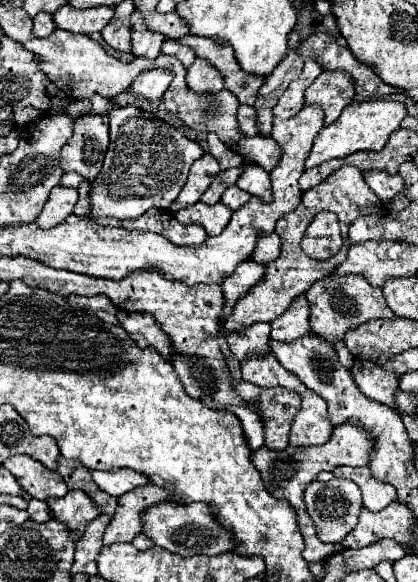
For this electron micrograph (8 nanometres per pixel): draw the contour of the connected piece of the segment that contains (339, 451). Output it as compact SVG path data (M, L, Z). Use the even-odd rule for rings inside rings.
M347 421L347 423L339 425L339 427L335 427L333 437L325 445L319 445L319 447L313 447L313 449L293 449L289 445L285 451L273 451L273 449L263 445L261 449L251 453L251 461L253 461L255 469L261 475L263 483L265 483L265 489L269 489L269 493L273 497L285 499L295 507L299 531L301 531L301 535L305 539L305 549L303 549L303 559L305 561L309 561L309 563L319 561L325 555L329 555L331 549L333 549L333 545L325 545L325 543L321 543L317 539L313 519L309 517L309 513L305 509L305 503L303 503L305 487L311 481L317 479L319 471L333 471L339 465L349 465L349 467L367 465L369 459L371 459L371 451L373 451L373 435L359 421Z

